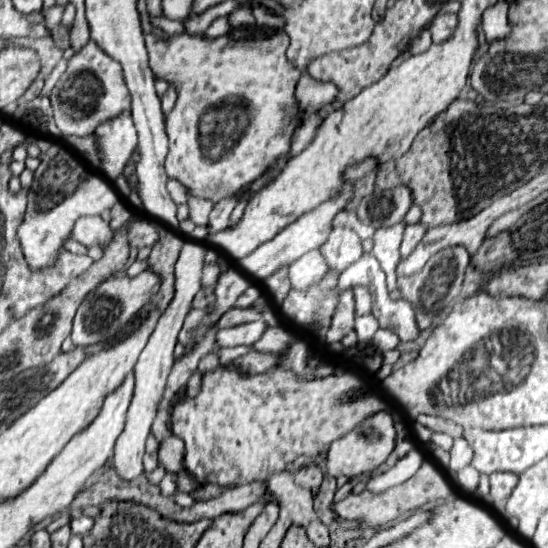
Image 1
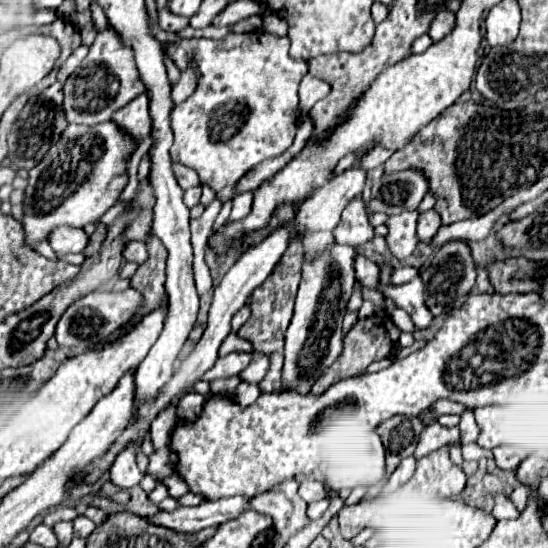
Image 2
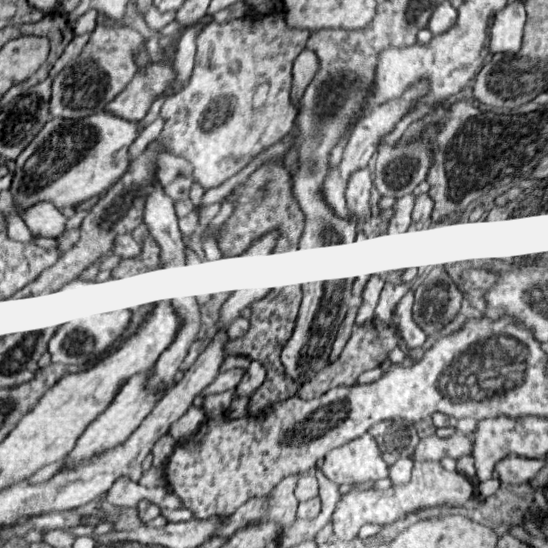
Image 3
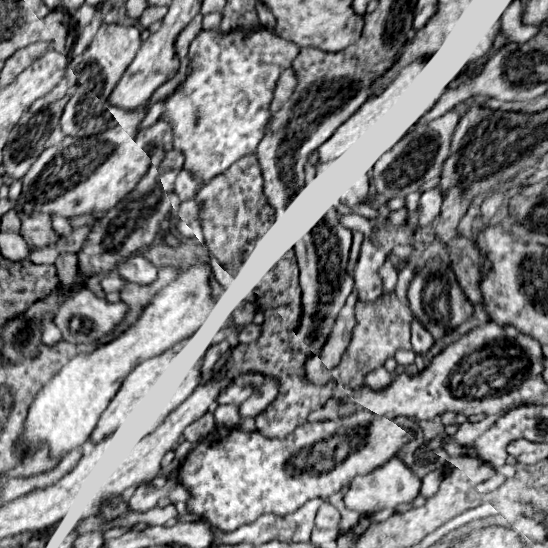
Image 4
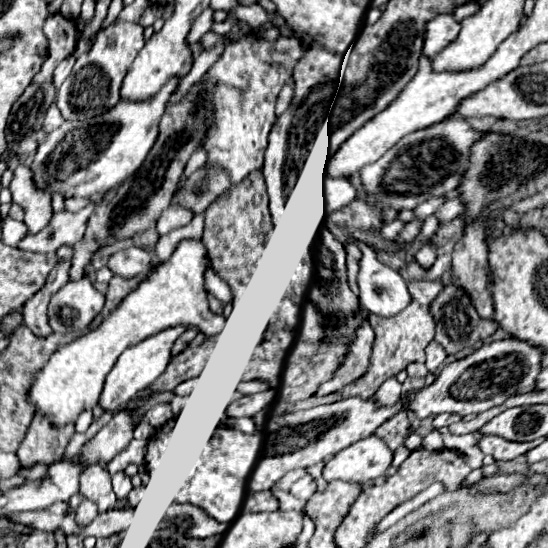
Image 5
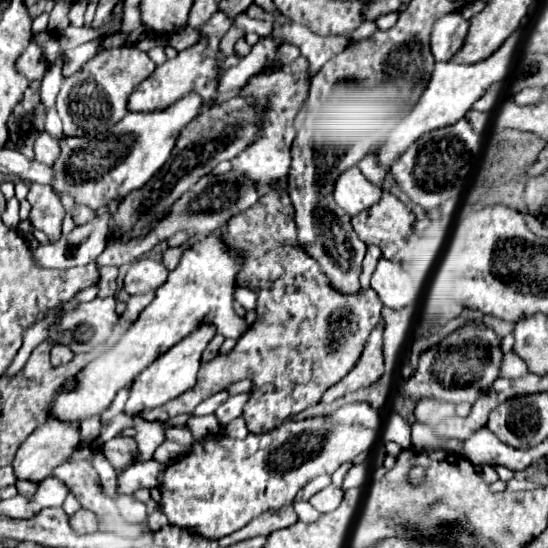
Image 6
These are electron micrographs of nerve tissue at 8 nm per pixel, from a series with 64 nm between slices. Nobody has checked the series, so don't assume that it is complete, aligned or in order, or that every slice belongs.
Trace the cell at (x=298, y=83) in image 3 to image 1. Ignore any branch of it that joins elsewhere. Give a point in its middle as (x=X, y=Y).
(x=311, y=94)

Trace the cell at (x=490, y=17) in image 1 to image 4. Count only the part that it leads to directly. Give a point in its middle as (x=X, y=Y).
(x=513, y=24)

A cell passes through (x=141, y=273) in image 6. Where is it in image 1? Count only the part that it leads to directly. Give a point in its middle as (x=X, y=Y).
(x=140, y=235)

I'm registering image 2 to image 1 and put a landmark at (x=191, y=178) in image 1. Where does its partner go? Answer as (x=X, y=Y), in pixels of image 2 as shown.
(x=199, y=160)

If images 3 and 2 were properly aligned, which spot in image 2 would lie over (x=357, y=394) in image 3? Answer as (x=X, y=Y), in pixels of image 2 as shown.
(x=364, y=390)

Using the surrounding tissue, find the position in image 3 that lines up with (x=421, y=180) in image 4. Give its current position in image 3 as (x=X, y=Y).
(x=418, y=180)

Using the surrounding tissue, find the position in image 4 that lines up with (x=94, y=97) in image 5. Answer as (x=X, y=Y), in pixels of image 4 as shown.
(x=98, y=116)

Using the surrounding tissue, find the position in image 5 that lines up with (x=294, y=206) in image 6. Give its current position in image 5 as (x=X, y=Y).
(x=268, y=198)

